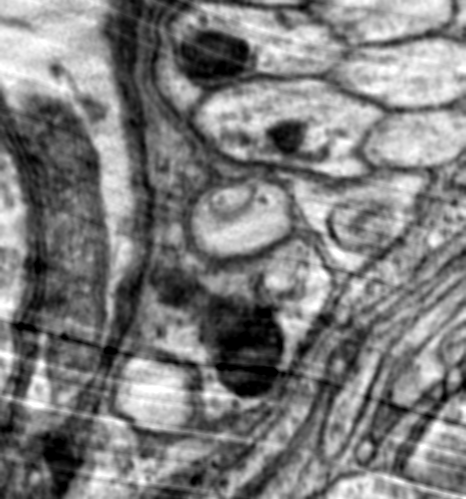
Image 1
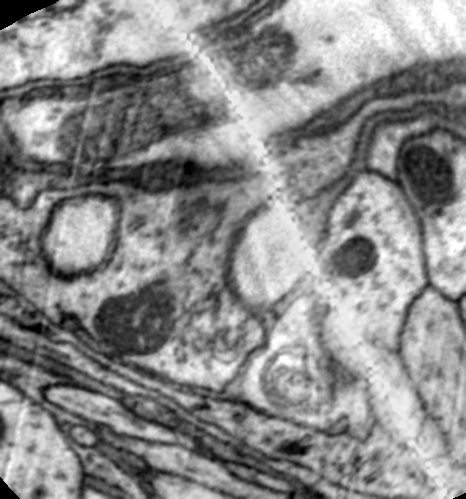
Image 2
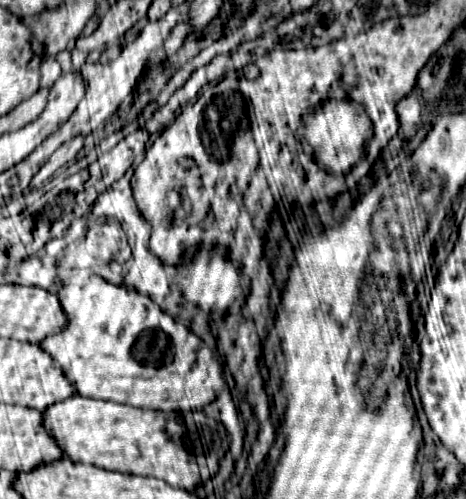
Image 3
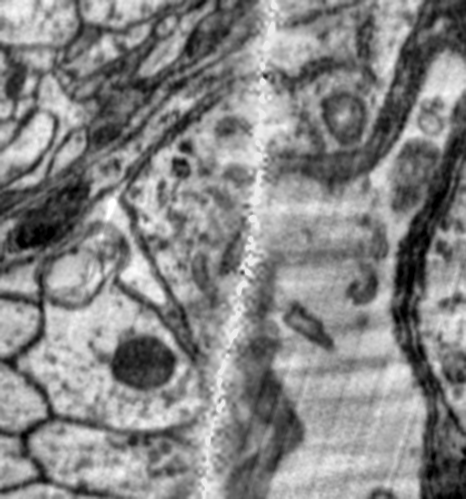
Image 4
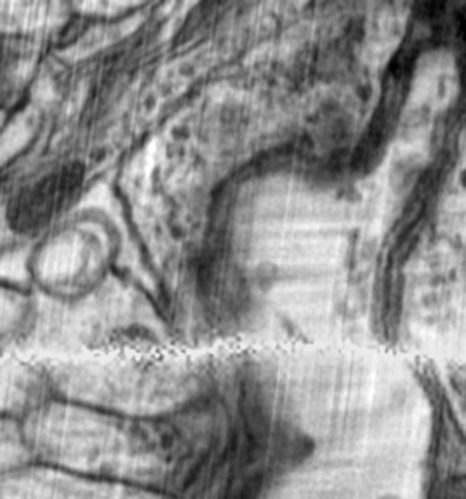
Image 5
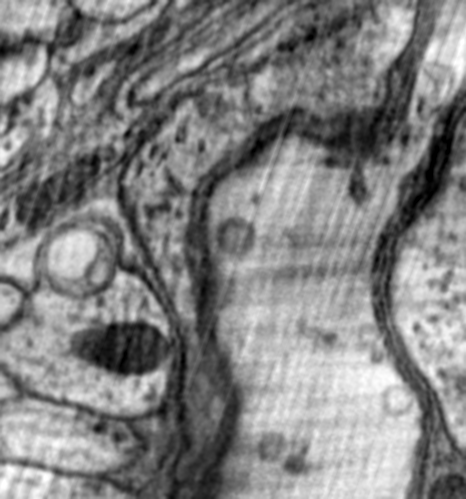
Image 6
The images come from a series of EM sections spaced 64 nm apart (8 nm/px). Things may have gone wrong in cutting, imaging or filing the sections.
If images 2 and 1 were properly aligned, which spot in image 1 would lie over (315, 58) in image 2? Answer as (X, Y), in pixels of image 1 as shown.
(73, 94)

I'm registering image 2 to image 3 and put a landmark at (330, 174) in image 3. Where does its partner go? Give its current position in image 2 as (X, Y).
(116, 209)

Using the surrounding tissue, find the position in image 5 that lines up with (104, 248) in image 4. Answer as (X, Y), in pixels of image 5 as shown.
(98, 236)

